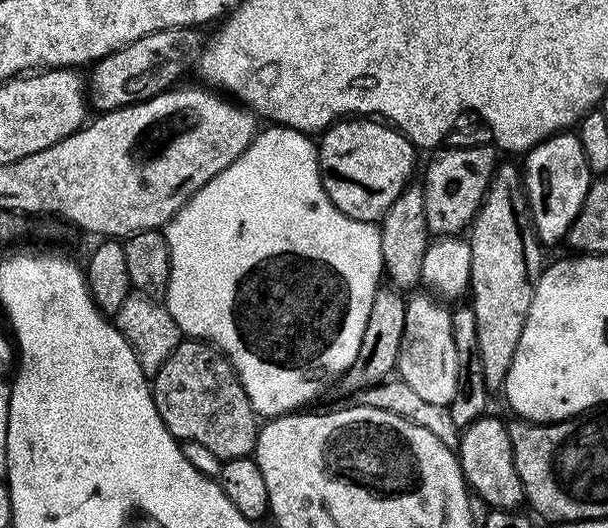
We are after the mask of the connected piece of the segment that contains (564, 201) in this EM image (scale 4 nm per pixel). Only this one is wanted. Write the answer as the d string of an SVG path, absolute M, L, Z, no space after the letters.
M577 134L553 135L551 139L531 147L525 152L524 159L526 164L521 164L520 167L522 184L526 190L526 203L530 206L530 220L534 222L538 241L543 245L558 243L561 239L563 242L570 234L572 221L576 221L584 205L584 197L588 197L592 182L592 172Z

